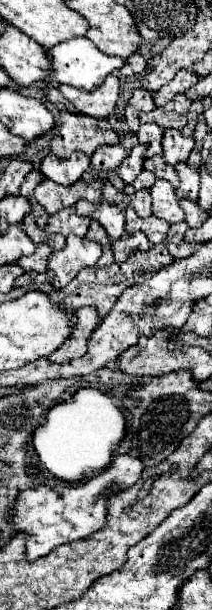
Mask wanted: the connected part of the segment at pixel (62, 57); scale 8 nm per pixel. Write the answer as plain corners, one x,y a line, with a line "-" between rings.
78,37
78,39
70,39
70,41
62,41
58,45
54,45
52,49
46,49
46,55
50,57
50,73
46,77
46,85
48,87
58,87
58,85
70,85
70,87
78,87
82,91
92,91
96,89
106,75
110,75
114,69
120,69
126,61
114,55
106,55
102,51
98,51
98,47
86,39
86,37

